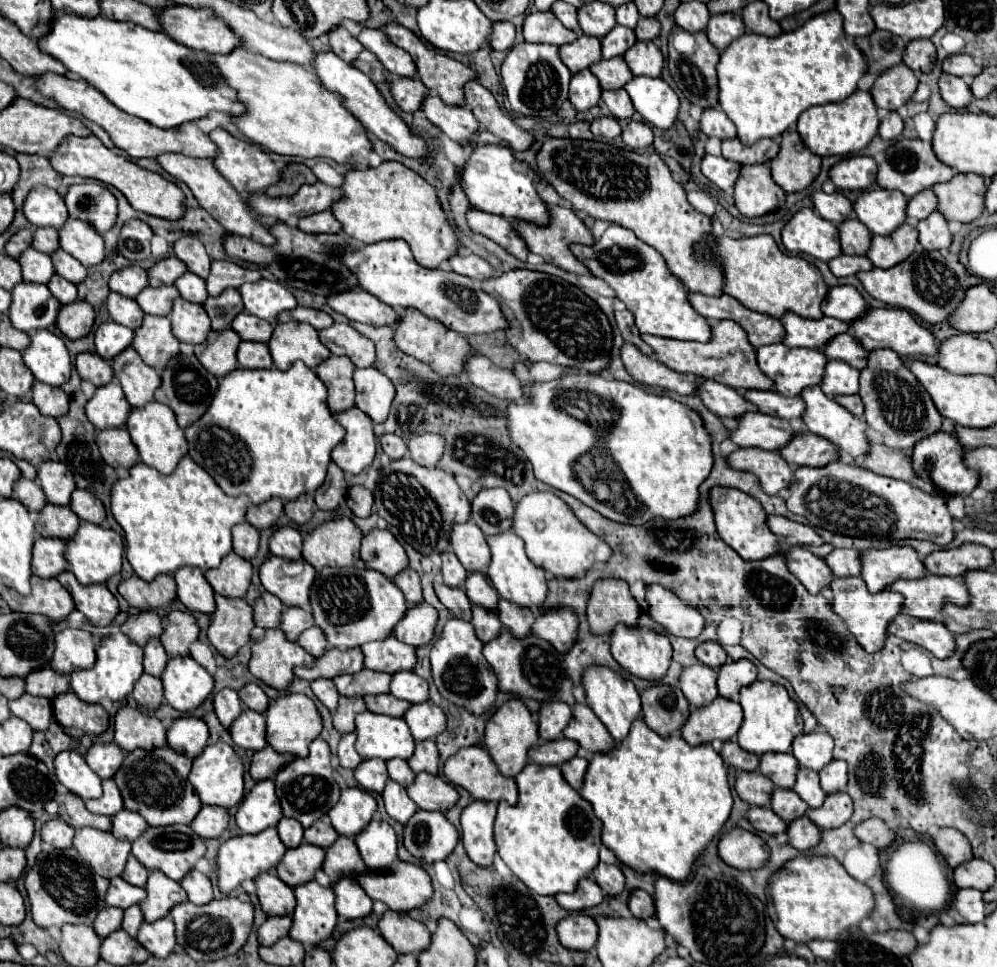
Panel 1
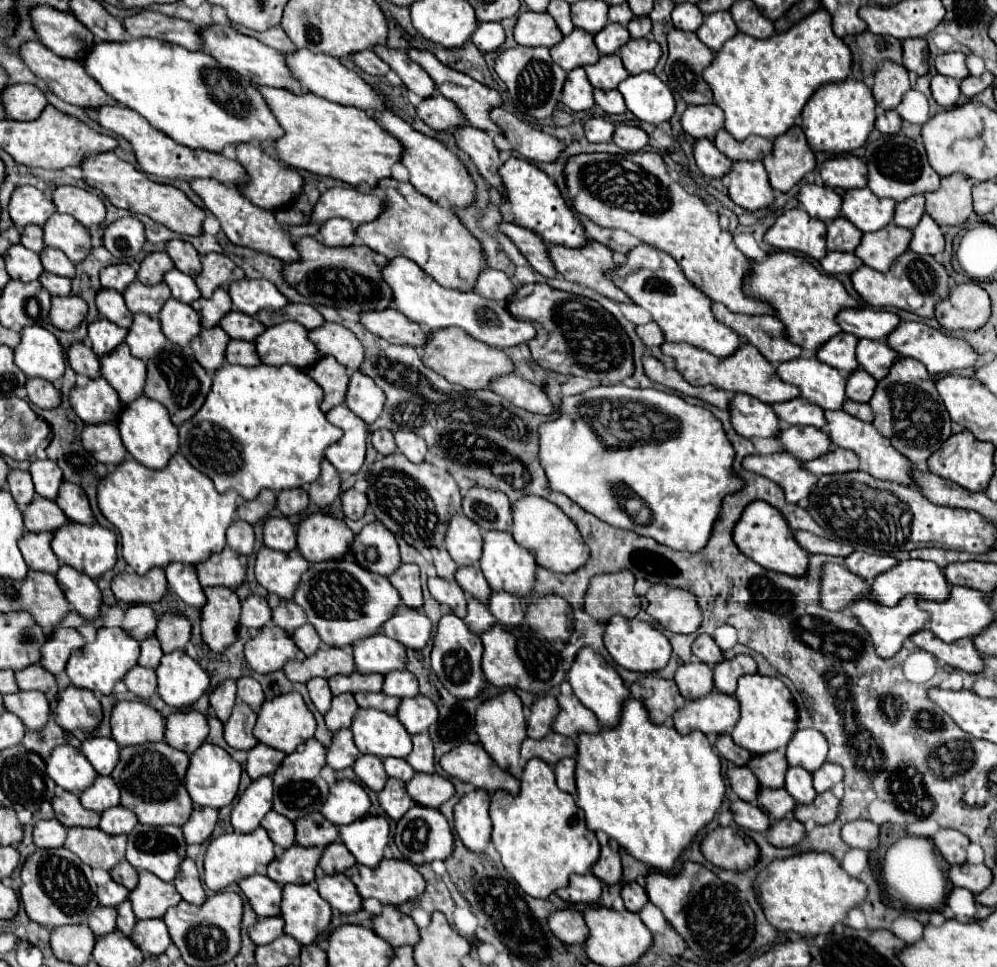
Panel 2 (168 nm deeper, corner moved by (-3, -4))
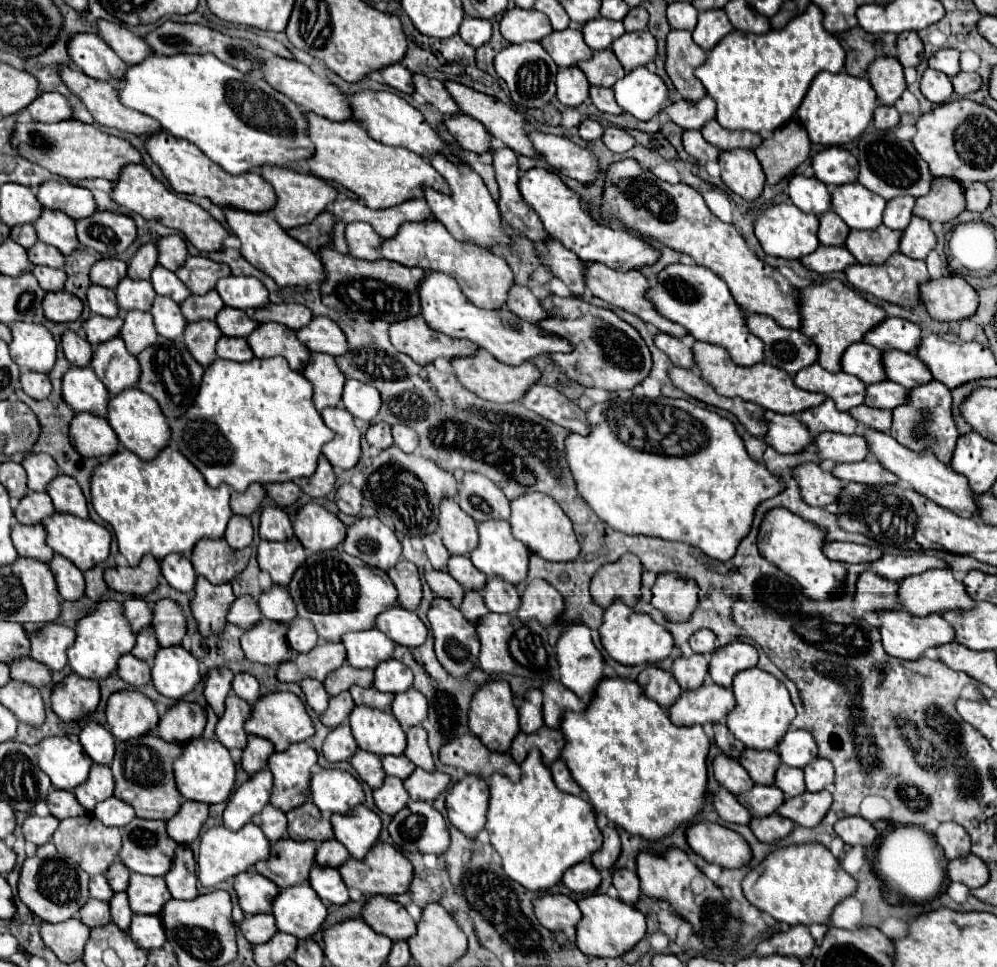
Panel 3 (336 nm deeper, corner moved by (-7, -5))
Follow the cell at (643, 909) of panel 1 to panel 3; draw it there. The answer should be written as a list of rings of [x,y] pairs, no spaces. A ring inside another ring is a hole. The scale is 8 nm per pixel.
[[[621,868],[613,872],[613,886],[619,892],[619,898],[627,904],[635,904],[639,900],[641,894],[641,886],[639,886],[639,876],[633,870]]]

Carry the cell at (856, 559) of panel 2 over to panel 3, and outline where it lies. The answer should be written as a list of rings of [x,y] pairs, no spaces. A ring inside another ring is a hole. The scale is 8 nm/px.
[[[911,554],[911,556],[883,556],[881,560],[875,560],[869,564],[877,574],[889,578],[889,580],[905,580],[907,576],[921,574],[931,568],[949,568],[943,558],[931,556],[931,554]]]

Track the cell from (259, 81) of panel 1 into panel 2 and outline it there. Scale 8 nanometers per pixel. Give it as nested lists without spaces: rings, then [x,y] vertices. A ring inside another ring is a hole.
[[[255,85],[255,89],[263,95],[263,99],[267,99],[271,113],[285,129],[285,135],[273,143],[277,157],[285,165],[305,169],[315,175],[335,177],[351,185],[367,181],[375,187],[379,179],[391,177],[391,165],[401,159],[403,147],[363,109],[331,103],[311,91],[293,93],[287,89],[259,85]]]

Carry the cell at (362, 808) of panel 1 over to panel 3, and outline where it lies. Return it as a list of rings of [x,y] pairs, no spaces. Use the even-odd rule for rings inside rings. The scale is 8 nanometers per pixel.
[[[327,770],[311,774],[311,800],[321,812],[345,814],[365,802],[361,784],[345,770]]]

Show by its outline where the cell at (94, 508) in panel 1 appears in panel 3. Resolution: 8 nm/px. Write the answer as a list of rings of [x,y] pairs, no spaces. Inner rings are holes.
[[[65,474],[55,476],[55,480],[51,480],[47,484],[47,494],[51,496],[57,512],[73,514],[79,518],[89,518],[85,496],[83,496],[79,484],[71,476],[65,476]]]

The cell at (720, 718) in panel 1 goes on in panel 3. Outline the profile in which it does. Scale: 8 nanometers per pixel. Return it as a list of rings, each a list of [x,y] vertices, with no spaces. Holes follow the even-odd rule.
[[[707,680],[701,688],[681,692],[675,704],[669,708],[669,718],[677,726],[693,726],[705,722],[721,722],[731,708],[735,708],[733,692]]]

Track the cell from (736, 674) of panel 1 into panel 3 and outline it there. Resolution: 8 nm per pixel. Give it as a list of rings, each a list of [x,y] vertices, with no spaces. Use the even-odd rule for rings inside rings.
[[[731,642],[709,656],[709,676],[715,684],[731,688],[733,676],[757,666],[757,650],[747,642]]]

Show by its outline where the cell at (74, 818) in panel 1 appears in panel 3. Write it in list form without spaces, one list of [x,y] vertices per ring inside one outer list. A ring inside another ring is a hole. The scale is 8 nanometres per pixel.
[[[53,788],[49,792],[49,796],[47,796],[47,806],[49,806],[49,812],[55,818],[59,818],[59,820],[85,814],[85,808],[79,806],[79,802],[75,800],[73,792],[69,792],[69,790],[57,790],[57,788]]]

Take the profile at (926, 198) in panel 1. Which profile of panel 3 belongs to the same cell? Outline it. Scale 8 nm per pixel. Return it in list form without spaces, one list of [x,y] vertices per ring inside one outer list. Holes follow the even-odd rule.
[[[901,196],[895,200],[887,202],[887,208],[883,212],[883,224],[891,230],[905,230],[909,220],[911,220],[911,212],[915,206],[915,198],[913,196]]]

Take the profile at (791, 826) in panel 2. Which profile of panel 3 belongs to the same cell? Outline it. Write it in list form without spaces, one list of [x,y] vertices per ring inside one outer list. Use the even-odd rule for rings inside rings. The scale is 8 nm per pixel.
[[[771,814],[771,816],[765,816],[765,818],[751,818],[751,822],[747,826],[751,828],[751,832],[761,842],[781,840],[793,830],[793,822],[779,816],[779,814]]]

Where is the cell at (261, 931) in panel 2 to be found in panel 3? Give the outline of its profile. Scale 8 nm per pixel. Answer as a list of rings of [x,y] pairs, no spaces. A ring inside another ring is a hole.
[[[253,914],[253,916],[245,916],[243,922],[239,924],[241,934],[247,938],[249,944],[263,944],[265,940],[269,940],[277,928],[275,928],[275,918],[273,914]]]

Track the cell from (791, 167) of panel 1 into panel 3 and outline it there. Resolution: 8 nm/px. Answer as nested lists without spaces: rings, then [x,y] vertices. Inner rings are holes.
[[[791,120],[783,124],[783,128],[777,128],[773,136],[763,140],[753,152],[761,162],[767,182],[777,184],[781,178],[795,172],[795,168],[809,156],[809,148],[811,140],[807,130],[797,120]]]

